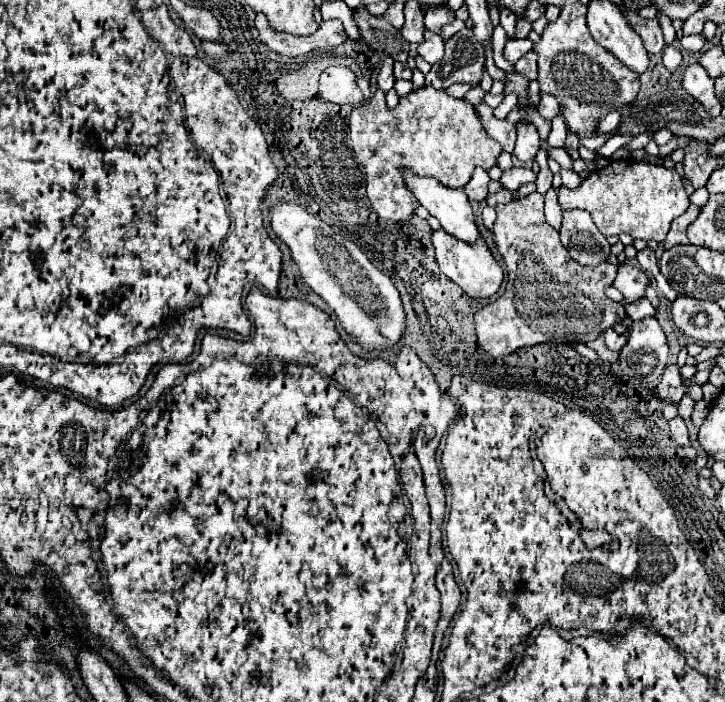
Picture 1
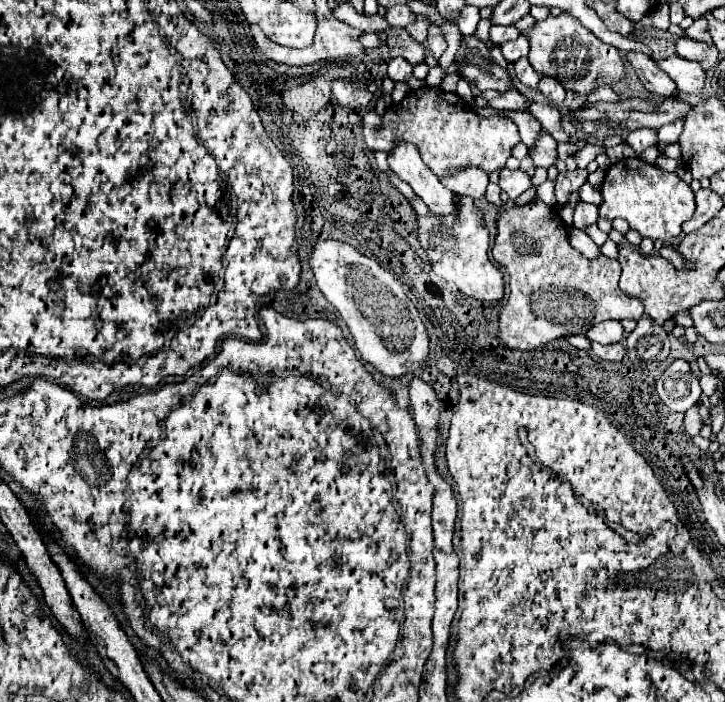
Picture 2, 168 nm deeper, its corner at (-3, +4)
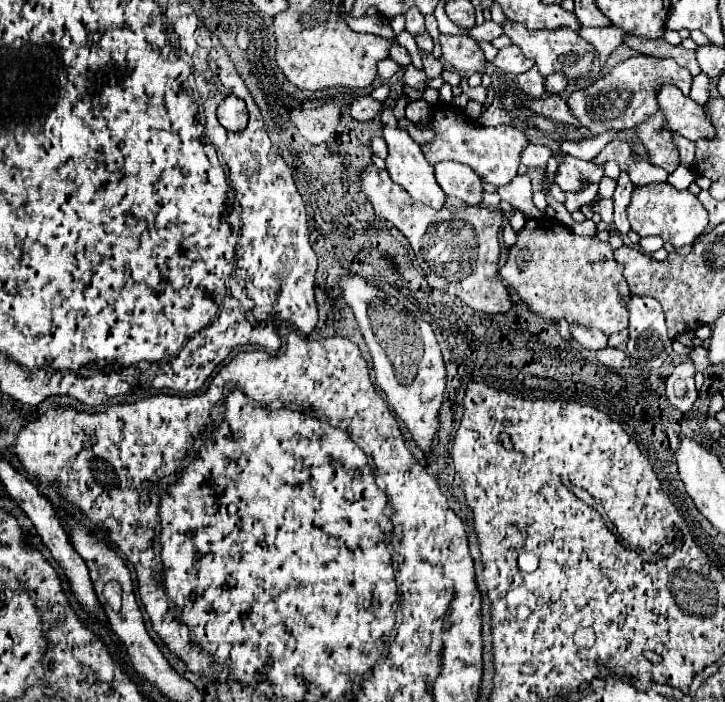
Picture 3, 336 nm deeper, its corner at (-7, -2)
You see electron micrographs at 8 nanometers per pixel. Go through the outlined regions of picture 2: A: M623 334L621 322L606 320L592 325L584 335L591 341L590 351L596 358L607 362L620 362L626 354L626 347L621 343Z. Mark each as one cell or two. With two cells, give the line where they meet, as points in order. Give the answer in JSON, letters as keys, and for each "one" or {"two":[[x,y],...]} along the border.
{"A":{"two":[[620,341],[609,344],[602,344],[596,341],[591,342]]}}

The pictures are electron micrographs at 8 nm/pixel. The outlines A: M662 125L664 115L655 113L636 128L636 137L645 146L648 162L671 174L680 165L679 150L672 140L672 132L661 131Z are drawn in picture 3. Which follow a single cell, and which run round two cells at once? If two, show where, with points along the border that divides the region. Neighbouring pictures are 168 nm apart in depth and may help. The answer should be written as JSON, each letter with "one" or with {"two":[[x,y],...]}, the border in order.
{"A":"one"}

